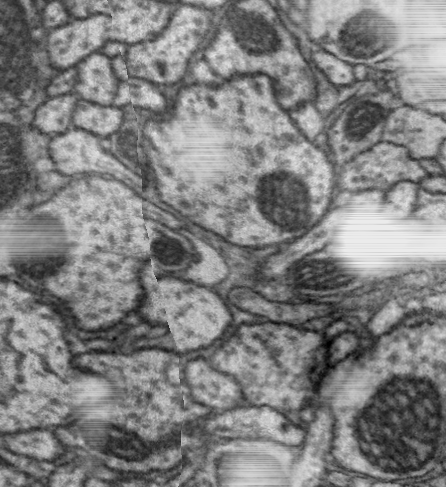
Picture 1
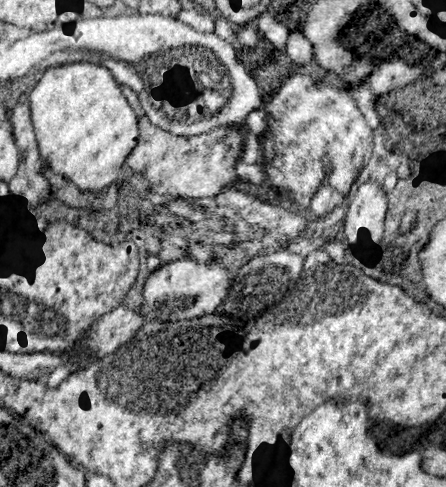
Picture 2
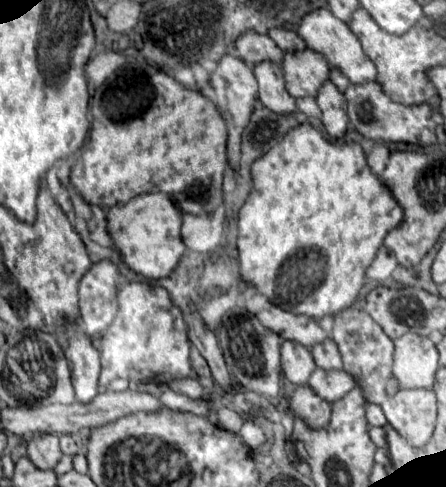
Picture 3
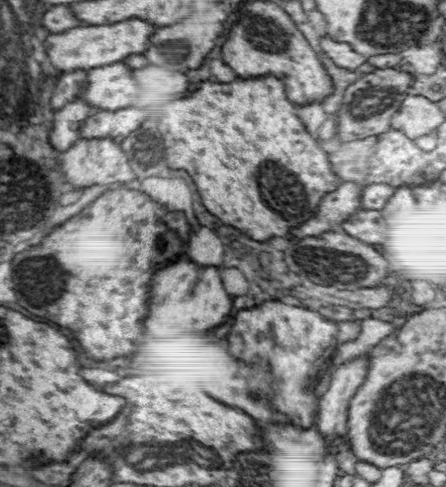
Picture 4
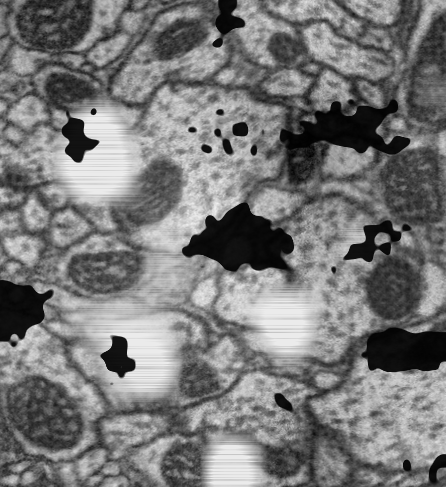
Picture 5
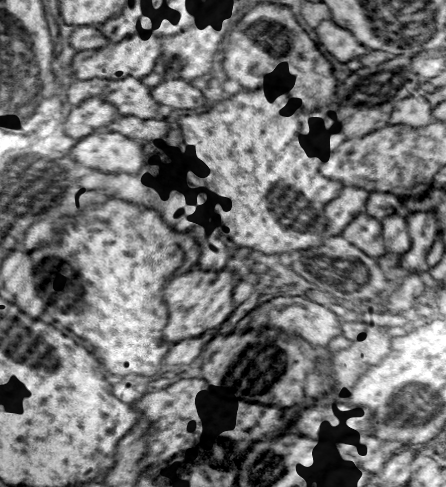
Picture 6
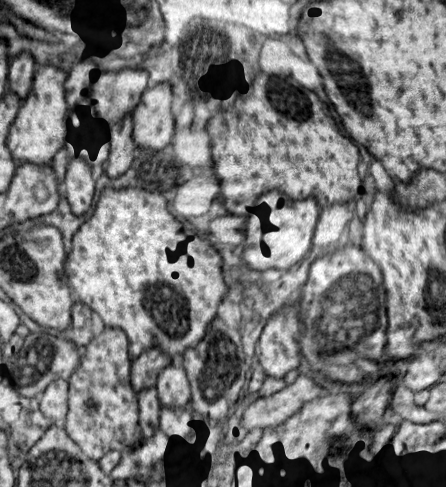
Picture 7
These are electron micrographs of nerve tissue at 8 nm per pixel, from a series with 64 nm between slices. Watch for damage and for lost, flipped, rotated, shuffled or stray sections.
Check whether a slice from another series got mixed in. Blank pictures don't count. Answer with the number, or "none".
2

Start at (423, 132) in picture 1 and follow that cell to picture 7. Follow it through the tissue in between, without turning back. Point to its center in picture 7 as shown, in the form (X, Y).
(55, 404)

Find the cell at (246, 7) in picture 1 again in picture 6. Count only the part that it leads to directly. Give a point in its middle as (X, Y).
(265, 46)

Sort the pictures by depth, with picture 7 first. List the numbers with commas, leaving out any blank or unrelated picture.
7, 6, 5, 4, 3, 1

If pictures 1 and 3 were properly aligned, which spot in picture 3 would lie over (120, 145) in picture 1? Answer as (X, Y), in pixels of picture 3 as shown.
(260, 115)

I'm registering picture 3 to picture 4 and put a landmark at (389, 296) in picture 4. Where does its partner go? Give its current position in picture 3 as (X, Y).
(244, 408)

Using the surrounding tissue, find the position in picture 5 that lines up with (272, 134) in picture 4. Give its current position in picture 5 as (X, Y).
(169, 132)

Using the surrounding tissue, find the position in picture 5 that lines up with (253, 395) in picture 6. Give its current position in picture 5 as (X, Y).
(192, 398)

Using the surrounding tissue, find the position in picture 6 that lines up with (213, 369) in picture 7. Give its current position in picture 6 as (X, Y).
(346, 269)

